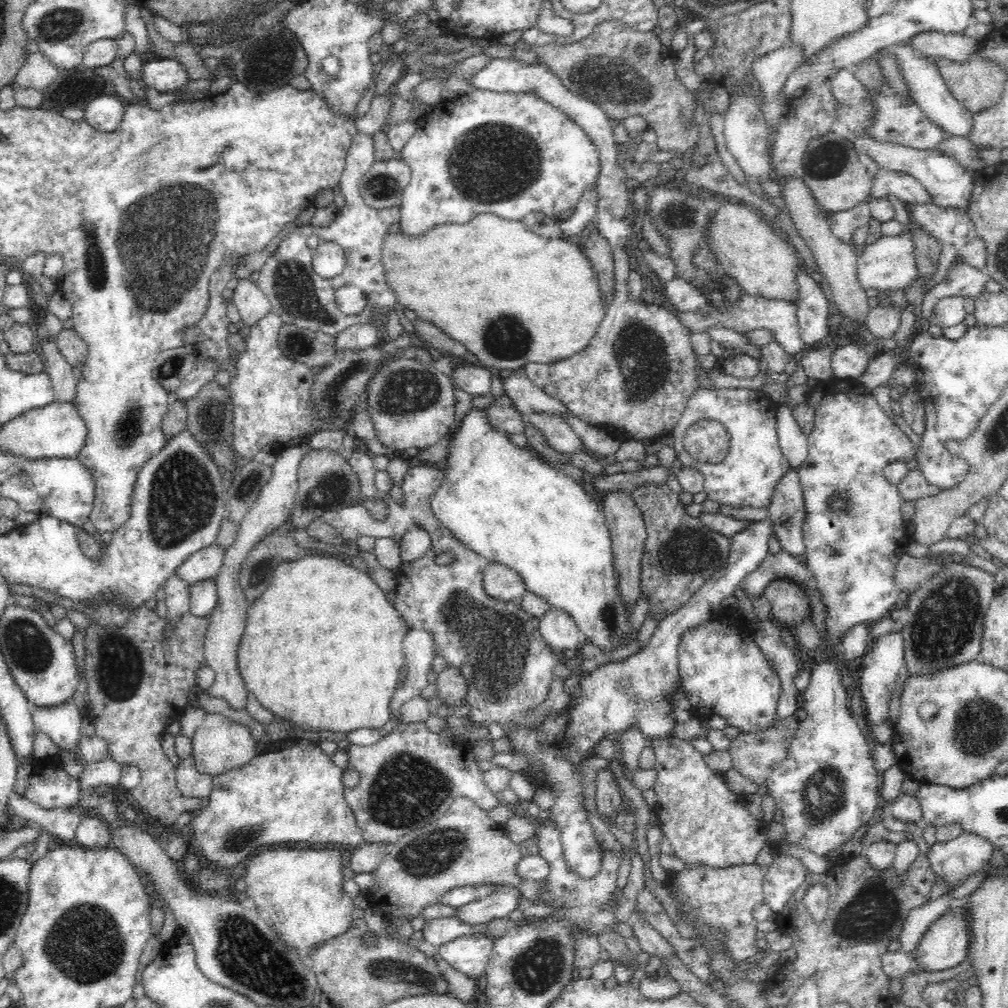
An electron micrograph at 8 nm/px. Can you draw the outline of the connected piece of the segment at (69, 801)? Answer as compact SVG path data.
M44 769L40 774L33 773L27 789L21 795L31 803L37 804L45 809L68 808L78 805L80 798L79 779L70 776L62 769Z

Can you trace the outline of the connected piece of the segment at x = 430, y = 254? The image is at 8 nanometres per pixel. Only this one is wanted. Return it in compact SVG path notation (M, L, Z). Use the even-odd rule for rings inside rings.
M477 213L470 220L462 224L446 222L444 224L432 225L425 233L406 234L402 232L401 225L394 223L387 229L383 236L381 251L381 263L383 276L387 286L394 291L397 302L403 312L409 313L412 317L420 318L428 323L435 324L441 328L450 338L464 344L481 365L498 369L519 370L531 362L539 364L551 364L553 361L566 360L574 356L589 343L594 336L595 329L603 321L607 309L603 306L603 298L598 286L598 279L595 275L592 263L583 253L582 248L571 244L562 238L545 238L530 231L522 221L506 220L492 213Z

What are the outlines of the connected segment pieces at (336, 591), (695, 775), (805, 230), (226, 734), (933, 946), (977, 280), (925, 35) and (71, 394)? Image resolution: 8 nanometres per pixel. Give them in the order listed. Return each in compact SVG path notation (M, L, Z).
M306 554L298 560L281 562L270 584L262 592L262 596L249 605L244 634L240 638L241 642L237 651L238 666L249 692L254 694L262 706L271 711L276 719L291 721L297 732L330 730L330 732L348 733L358 728L382 728L390 720L390 700L400 686L398 674L404 666L406 657L402 644L409 629L402 613L388 603L386 593L378 588L378 584L368 576L368 573L352 568L352 565L342 558Z
M670 736L653 739L651 747L656 756L656 816L676 857L685 864L702 863L710 869L755 863L760 850L770 843L759 823L762 818L754 818L744 807L744 796L730 792L724 778L710 772L704 755L690 742Z
M793 174L790 178L786 178L781 185L782 196L787 204L786 208L789 209L790 216L792 216L792 222L796 224L798 232L812 250L816 265L821 272L820 276L822 276L824 284L829 286L834 306L839 308L843 318L848 317L851 321L866 324L870 306L868 296L857 281L856 267L859 255L853 251L849 243L842 242L838 237L832 235L830 220L828 220L830 212L818 205L813 192L810 191L810 187L806 185L802 176Z
M207 713L195 728L191 737L193 757L196 768L202 774L217 775L229 769L237 769L245 765L251 757L256 756L256 741L250 733L250 728L230 719L230 716L220 713Z
M950 908L940 920L933 922L924 933L913 958L923 972L952 968L969 954L973 929L968 910Z
M963 257L960 260L955 259L948 268L948 276L944 278L944 282L926 292L921 304L923 318L929 320L938 300L944 297L978 298L985 291L984 286L990 279L988 272L970 266Z
M936 31L922 32L910 39L909 44L918 53L954 62L966 62L976 50L979 41L961 34L942 34Z
M48 337L40 342L39 351L42 352L42 360L45 365L45 372L50 376L56 401L72 402L77 394L77 385L72 366L64 356L59 353L55 337Z

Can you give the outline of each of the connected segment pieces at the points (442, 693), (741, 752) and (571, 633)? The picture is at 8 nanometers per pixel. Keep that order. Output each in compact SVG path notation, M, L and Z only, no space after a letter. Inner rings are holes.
M447 665L438 673L435 684L437 686L436 697L439 697L449 710L459 704L466 704L468 683L460 667Z
M790 715L778 718L774 726L766 728L766 730L740 733L731 740L728 747L728 752L732 757L732 768L738 770L746 778L756 782L760 788L764 786L767 776L770 776L770 773L776 768L779 761L787 757L798 723L796 715Z
M551 608L539 618L538 626L546 645L552 649L578 650L582 645L578 625L566 611Z

